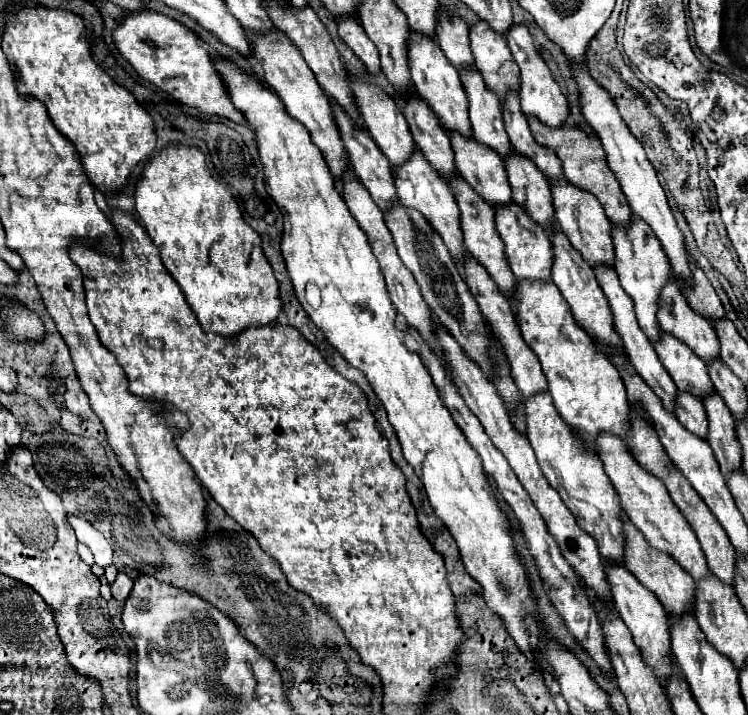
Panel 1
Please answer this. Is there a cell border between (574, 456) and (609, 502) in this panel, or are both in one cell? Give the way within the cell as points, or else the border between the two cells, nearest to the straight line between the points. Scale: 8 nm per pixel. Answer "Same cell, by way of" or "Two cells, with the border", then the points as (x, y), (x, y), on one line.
Same cell, by way of (594, 482)

